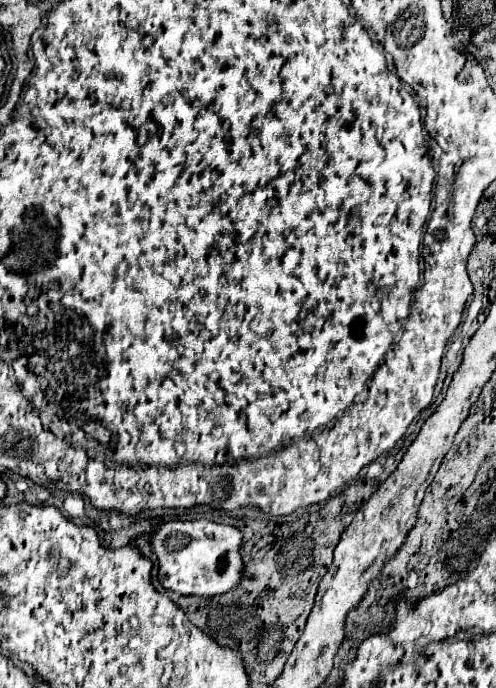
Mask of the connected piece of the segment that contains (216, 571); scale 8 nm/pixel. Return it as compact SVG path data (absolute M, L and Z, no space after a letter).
M168 521L150 535L150 547L158 557L158 581L164 589L182 595L220 595L238 585L242 577L242 531L230 525L198 521Z

